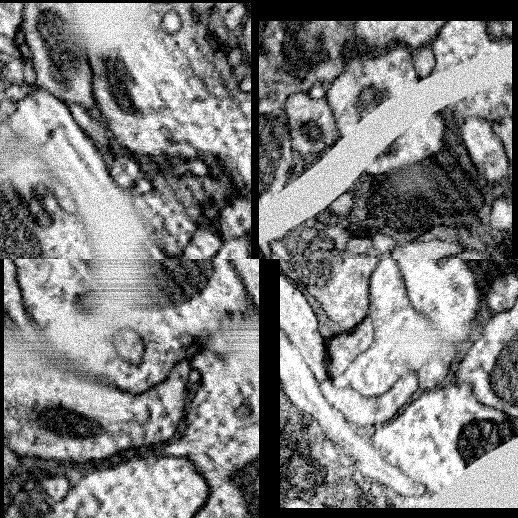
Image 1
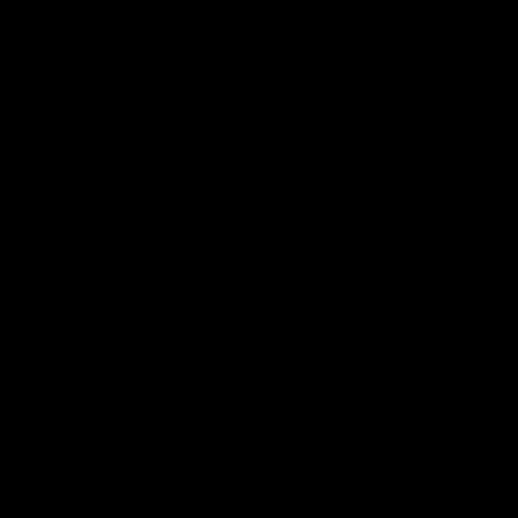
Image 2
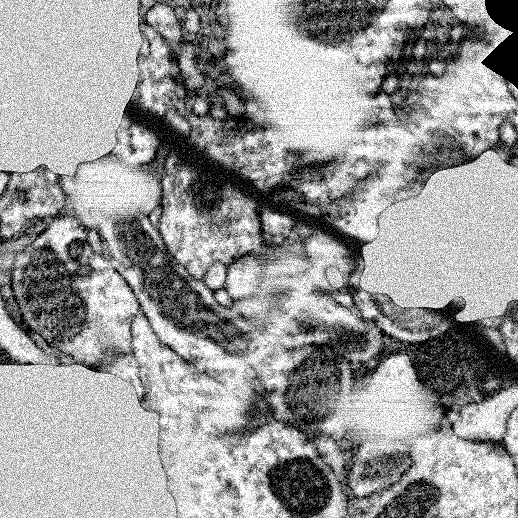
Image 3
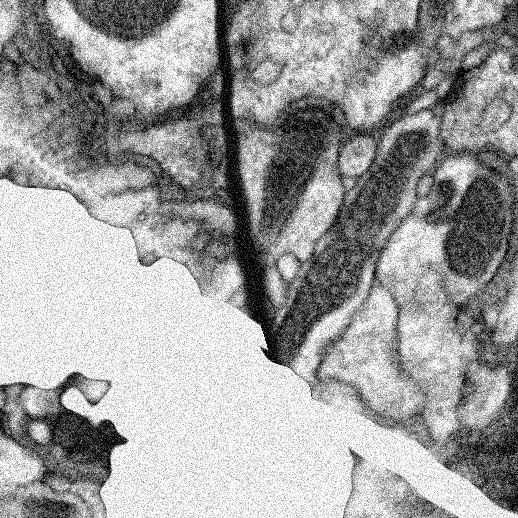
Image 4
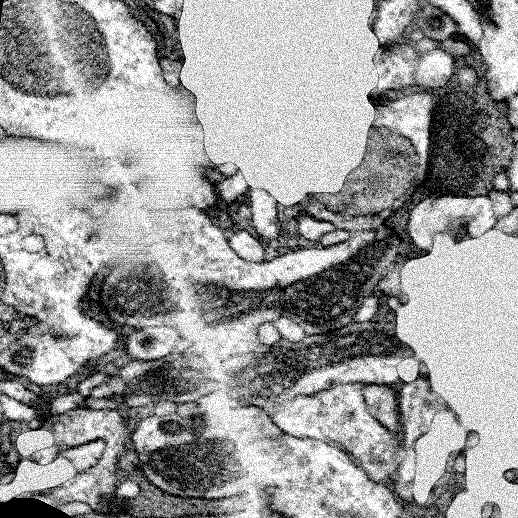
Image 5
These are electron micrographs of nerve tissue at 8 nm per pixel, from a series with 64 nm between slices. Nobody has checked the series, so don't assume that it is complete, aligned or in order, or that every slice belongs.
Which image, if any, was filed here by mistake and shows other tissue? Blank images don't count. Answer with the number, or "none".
none

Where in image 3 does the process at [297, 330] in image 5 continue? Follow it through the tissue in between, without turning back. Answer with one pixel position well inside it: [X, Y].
[244, 276]

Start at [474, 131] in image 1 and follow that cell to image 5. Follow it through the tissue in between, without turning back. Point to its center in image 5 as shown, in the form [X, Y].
[433, 71]

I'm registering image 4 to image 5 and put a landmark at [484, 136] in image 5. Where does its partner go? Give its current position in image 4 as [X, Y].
[93, 462]

